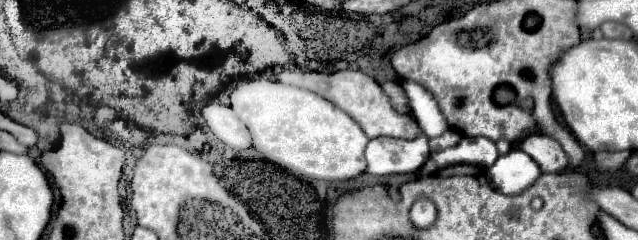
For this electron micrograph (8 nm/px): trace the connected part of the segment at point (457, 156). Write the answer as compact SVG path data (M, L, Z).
M462 138L460 144L434 152L432 160L436 162L438 170L454 164L472 164L490 168L498 158L498 148L488 138Z

